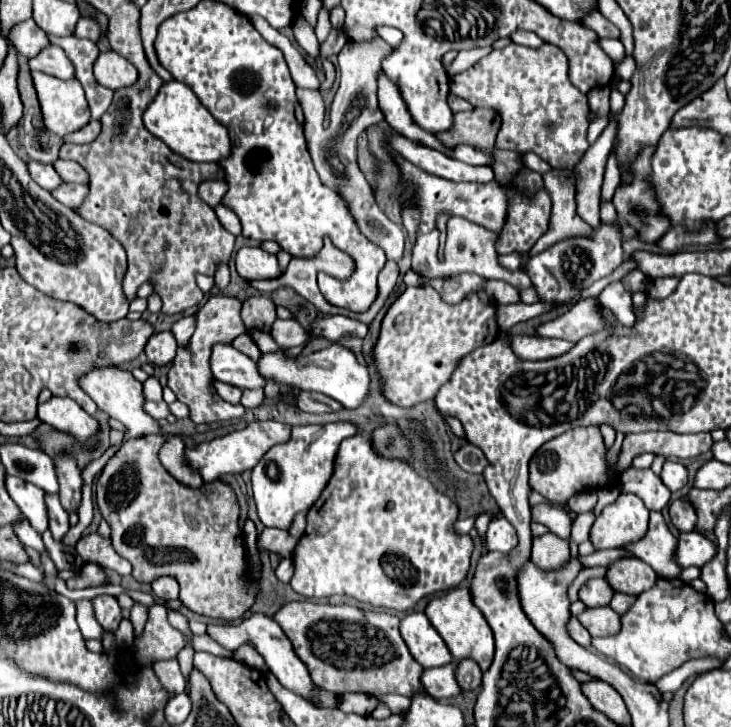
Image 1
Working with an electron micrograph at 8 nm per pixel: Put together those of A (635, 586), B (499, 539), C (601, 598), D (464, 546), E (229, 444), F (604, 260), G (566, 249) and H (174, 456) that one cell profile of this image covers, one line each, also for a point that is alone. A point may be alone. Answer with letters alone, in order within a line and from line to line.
A
B
C
D
E
F G
H

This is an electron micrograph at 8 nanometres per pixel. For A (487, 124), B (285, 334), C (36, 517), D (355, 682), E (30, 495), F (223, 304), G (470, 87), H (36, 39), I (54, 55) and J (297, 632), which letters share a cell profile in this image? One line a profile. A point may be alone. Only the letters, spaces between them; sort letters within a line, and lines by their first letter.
A
B
C E
D J
F
G
H
I

